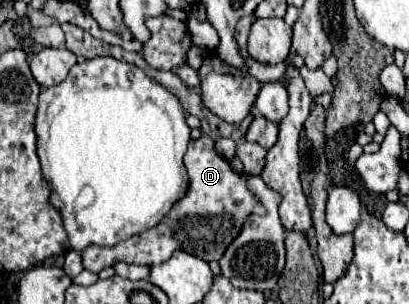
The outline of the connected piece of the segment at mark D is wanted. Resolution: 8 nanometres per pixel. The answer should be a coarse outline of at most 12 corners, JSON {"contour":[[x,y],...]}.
{"contour":[[189,141],[187,195],[163,221],[113,247],[85,247],[85,269],[151,267],[175,249],[219,261],[263,205],[217,155]]}

